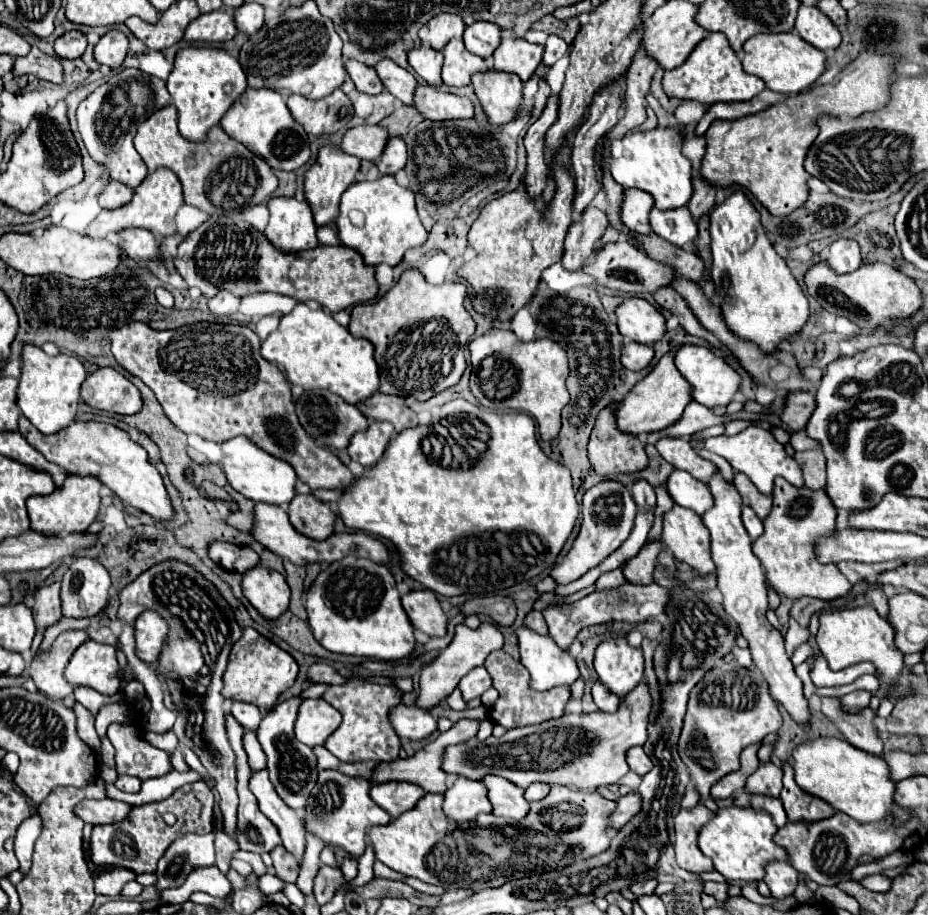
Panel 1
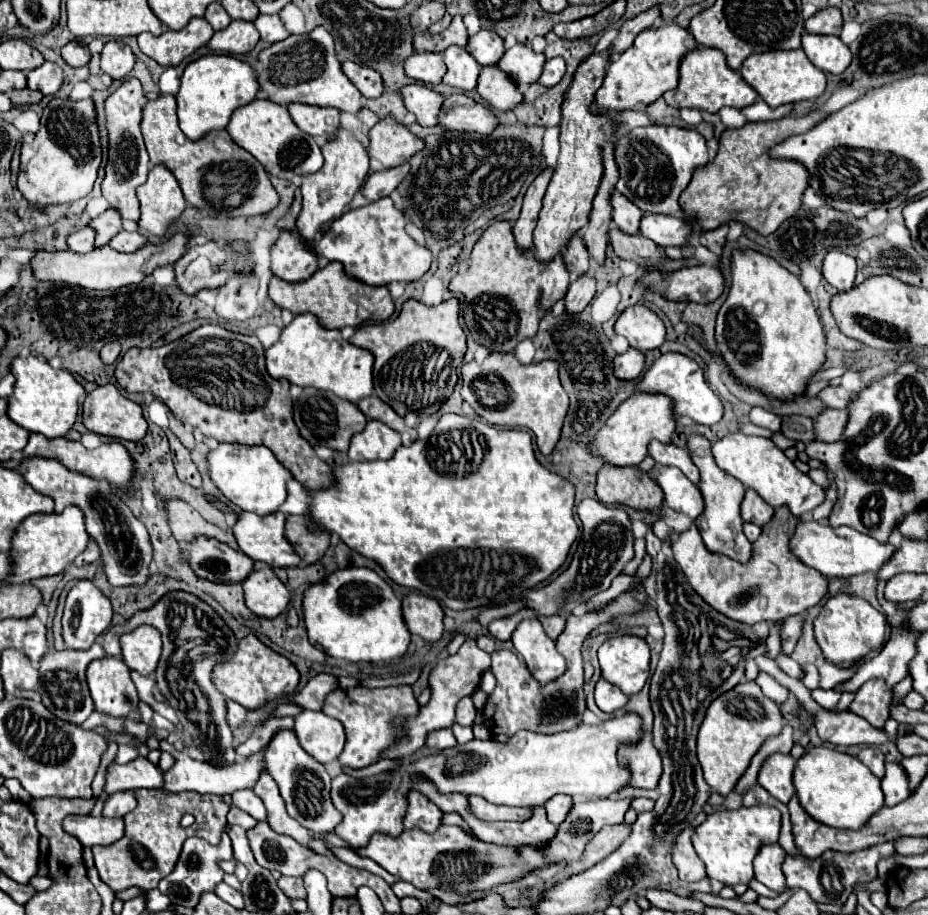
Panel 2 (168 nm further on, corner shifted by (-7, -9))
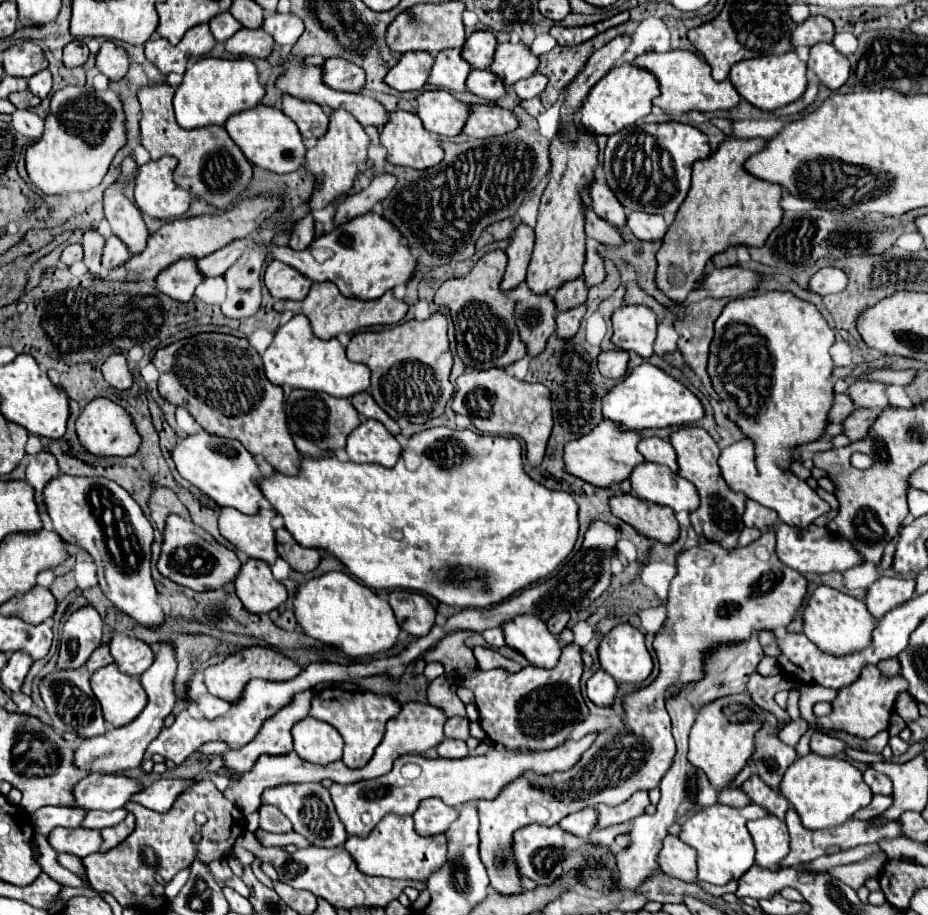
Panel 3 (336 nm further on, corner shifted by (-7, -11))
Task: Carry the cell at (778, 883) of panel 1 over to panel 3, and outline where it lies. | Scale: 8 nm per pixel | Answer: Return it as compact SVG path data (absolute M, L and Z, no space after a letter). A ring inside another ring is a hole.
M769 814L767 818L749 822L747 828L757 848L755 864L777 872L777 868L781 868L779 862L789 854L789 834L783 820Z

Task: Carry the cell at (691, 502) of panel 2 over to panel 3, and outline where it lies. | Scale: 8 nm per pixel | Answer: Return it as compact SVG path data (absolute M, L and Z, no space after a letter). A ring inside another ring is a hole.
M643 462L633 470L629 480L631 492L641 500L653 500L673 508L673 512L697 510L699 496L693 484L661 464Z

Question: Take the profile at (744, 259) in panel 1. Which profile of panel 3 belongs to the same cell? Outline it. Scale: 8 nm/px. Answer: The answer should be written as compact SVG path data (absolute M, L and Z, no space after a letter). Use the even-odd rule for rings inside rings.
M769 290L755 296L735 298L715 320L707 370L719 398L731 404L727 416L755 442L761 474L773 468L789 468L795 458L791 450L803 442L813 442L823 434L827 412L833 404L833 360L829 356L833 340L833 330L827 326L815 304L801 300L793 292Z

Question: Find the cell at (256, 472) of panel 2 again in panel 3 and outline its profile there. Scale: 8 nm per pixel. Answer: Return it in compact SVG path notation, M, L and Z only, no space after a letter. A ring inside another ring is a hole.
M199 430L195 436L177 442L173 448L173 460L179 474L203 490L219 506L231 506L243 514L255 514L261 508L259 502L263 500L263 492L259 482L263 480L263 474L255 462L255 456L247 452L239 440L213 436L205 430Z

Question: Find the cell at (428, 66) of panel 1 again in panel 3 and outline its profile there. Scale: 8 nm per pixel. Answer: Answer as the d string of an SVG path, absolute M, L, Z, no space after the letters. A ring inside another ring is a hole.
M405 52L401 60L389 70L385 82L399 92L421 90L427 84L433 60L435 58L429 52Z

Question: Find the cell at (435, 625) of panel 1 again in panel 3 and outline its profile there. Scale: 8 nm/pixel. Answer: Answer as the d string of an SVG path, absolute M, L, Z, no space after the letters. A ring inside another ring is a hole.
M393 590L389 594L389 604L395 612L397 624L401 630L413 636L427 636L435 626L437 610L435 606L419 592L411 590Z

